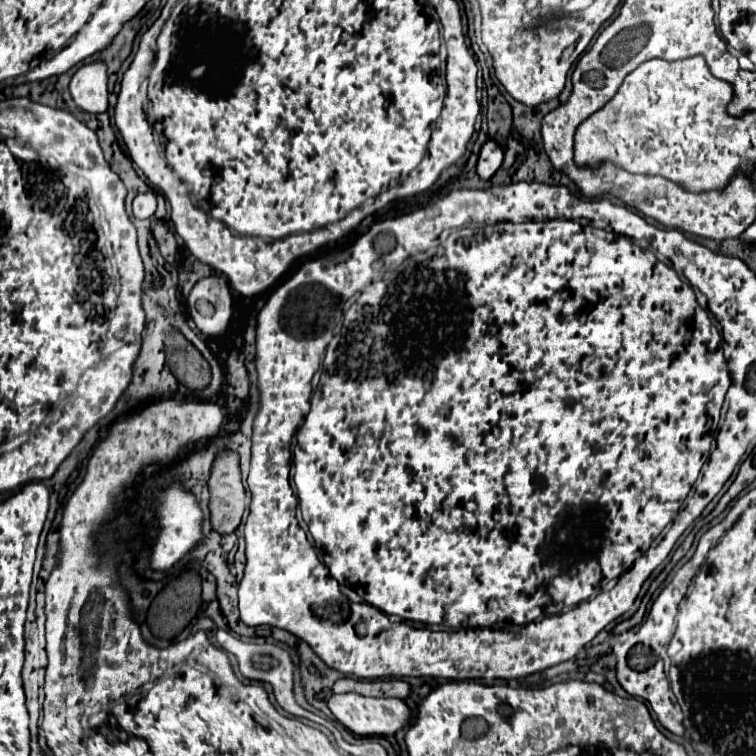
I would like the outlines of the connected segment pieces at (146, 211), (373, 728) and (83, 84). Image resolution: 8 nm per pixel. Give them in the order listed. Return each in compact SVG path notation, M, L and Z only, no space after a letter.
M139 194L133 200L133 216L139 220L147 220L149 216L153 216L155 208L157 208L157 200L155 194Z
M347 692L347 694L333 694L327 706L345 728L349 728L359 736L373 736L373 734L393 736L397 730L407 726L411 718L411 708L407 706L405 700L399 698L369 698L355 692Z
M103 60L83 64L69 82L69 92L75 104L85 112L107 110L107 66Z

